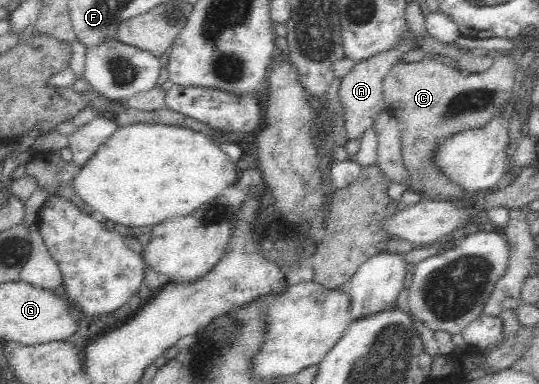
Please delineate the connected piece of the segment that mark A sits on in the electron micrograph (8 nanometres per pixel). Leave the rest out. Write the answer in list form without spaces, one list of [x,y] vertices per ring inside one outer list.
[[[412,33],[406,34],[404,42],[398,48],[357,62],[351,72],[341,78],[339,98],[342,103],[346,142],[360,140],[366,130],[373,126],[374,118],[378,116],[380,110],[384,109],[384,99],[382,99],[382,80],[384,76],[390,72],[390,68],[394,64],[401,60],[404,54],[416,48],[418,48],[416,38]]]

